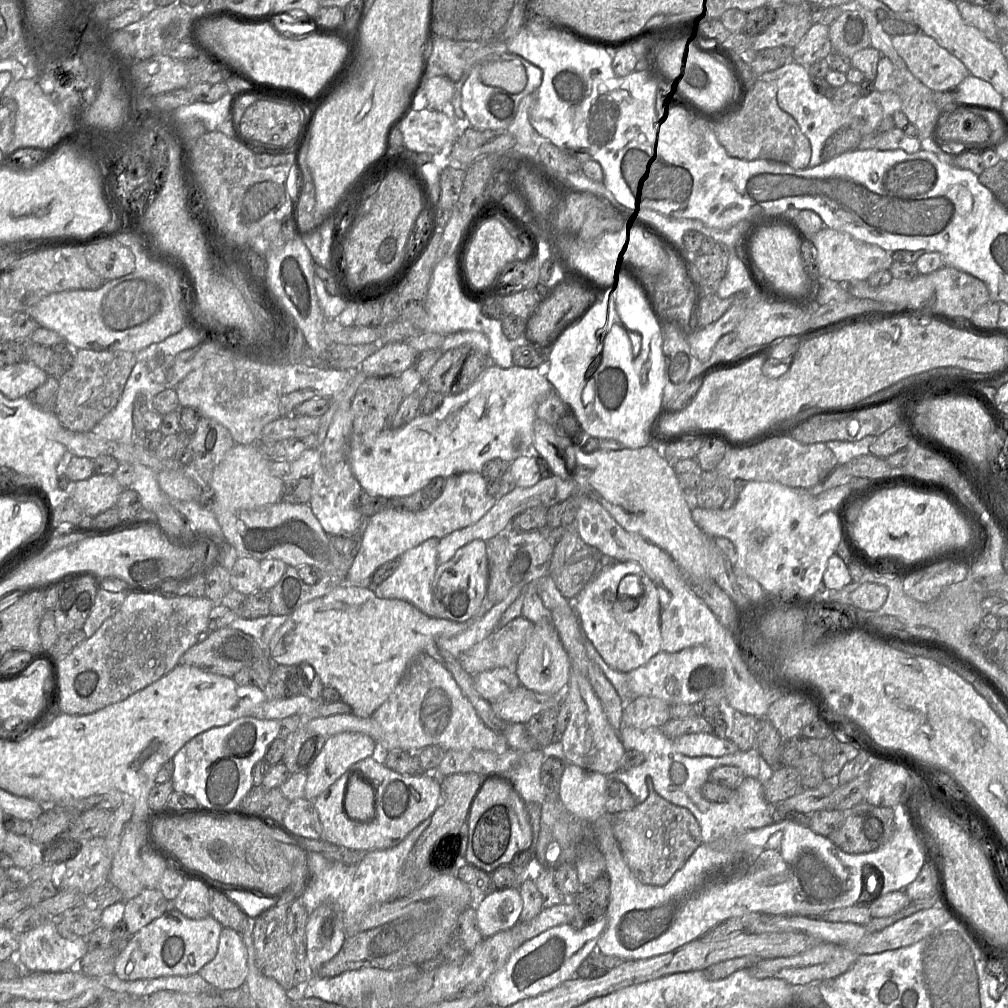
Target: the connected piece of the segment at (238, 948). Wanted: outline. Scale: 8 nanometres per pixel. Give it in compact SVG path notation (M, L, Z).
M223 927L215 957L198 973L219 989L241 988L248 974L247 951L241 934L232 928Z

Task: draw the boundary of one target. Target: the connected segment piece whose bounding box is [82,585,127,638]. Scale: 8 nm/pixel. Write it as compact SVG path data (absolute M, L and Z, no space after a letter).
M107 585L99 586L94 607L83 625L86 637L91 637L104 621L121 608L127 595L121 591L110 590Z

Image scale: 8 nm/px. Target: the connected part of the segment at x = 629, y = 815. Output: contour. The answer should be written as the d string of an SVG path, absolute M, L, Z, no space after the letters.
M667 801L638 803L630 811L613 816L613 828L624 860L643 884L663 886L703 843L696 818L683 807Z

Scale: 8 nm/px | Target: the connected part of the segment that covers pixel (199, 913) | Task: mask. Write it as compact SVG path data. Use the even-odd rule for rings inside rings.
M185 881L174 904L175 909L187 918L206 918L210 916L210 891L199 881Z

